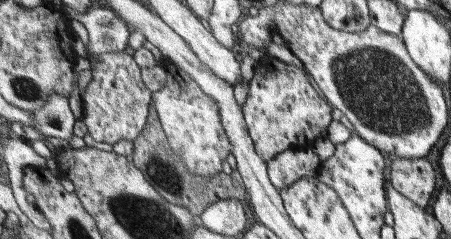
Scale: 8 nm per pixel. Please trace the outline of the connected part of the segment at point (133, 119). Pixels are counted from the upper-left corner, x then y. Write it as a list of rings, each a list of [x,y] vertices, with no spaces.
[[[105,52],[91,68],[92,80],[81,94],[83,122],[89,135],[97,142],[115,145],[121,141],[135,141],[148,125],[153,93],[143,82],[141,68],[131,54]]]

